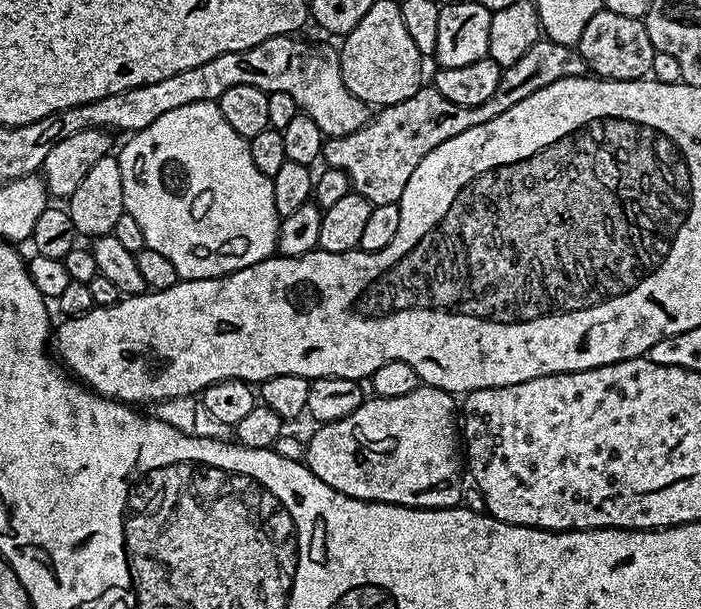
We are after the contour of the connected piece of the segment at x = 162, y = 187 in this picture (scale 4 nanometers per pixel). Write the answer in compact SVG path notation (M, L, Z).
M215 100L206 102L190 102L190 106L178 106L178 110L169 110L162 118L154 118L150 126L141 132L133 132L127 137L124 149L118 152L120 169L122 170L122 194L124 195L124 210L131 214L134 222L142 229L144 246L150 250L158 250L178 270L182 280L205 280L215 276L228 276L231 272L242 270L246 266L254 266L276 252L276 239L280 229L281 216L274 206L274 186L272 177L262 174L258 166L254 166L254 158L250 158L250 146L238 130L233 130L230 122L222 118L222 110Z

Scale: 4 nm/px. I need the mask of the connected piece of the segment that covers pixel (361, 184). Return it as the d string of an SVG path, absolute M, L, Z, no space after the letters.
M542 38L534 42L514 66L501 71L498 90L494 90L482 106L454 106L454 102L438 94L435 86L421 86L406 102L381 107L377 111L380 113L377 116L375 113L367 124L354 130L354 134L325 139L323 163L346 173L349 185L372 205L399 204L410 174L418 170L418 162L422 162L430 150L442 146L442 142L450 142L450 138L458 138L458 134L470 130L470 126L482 126L482 122L498 118L498 114L510 110L510 106L518 106L522 98L530 98L530 94L542 90L542 86L550 86L550 82L583 76L587 72L586 62L575 47Z

